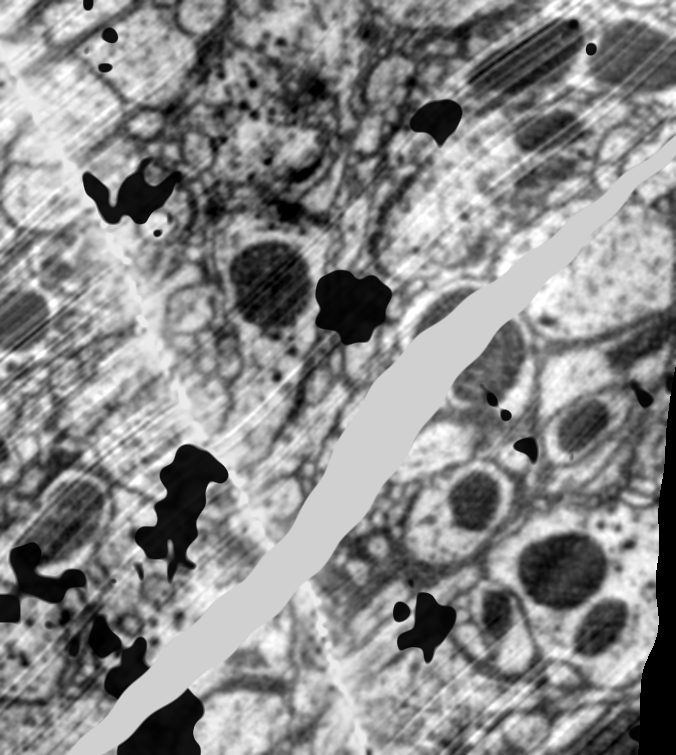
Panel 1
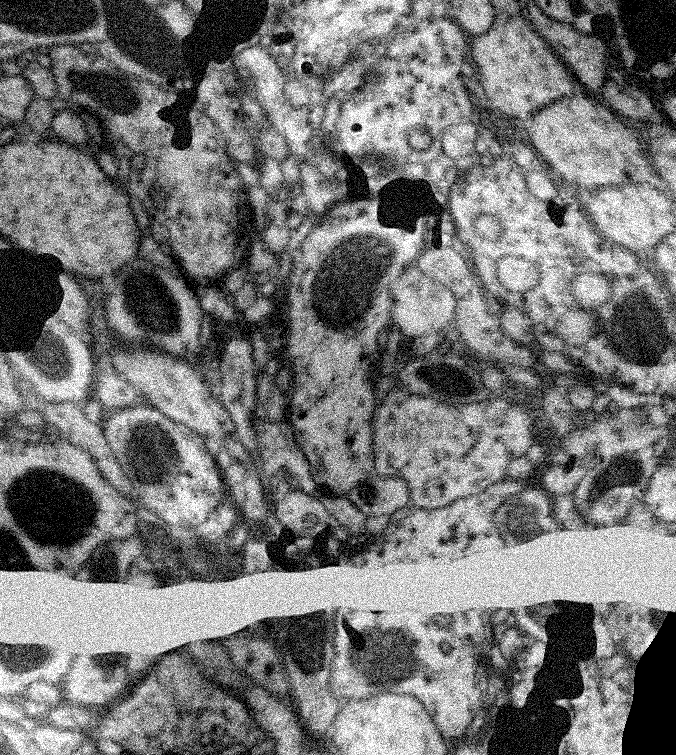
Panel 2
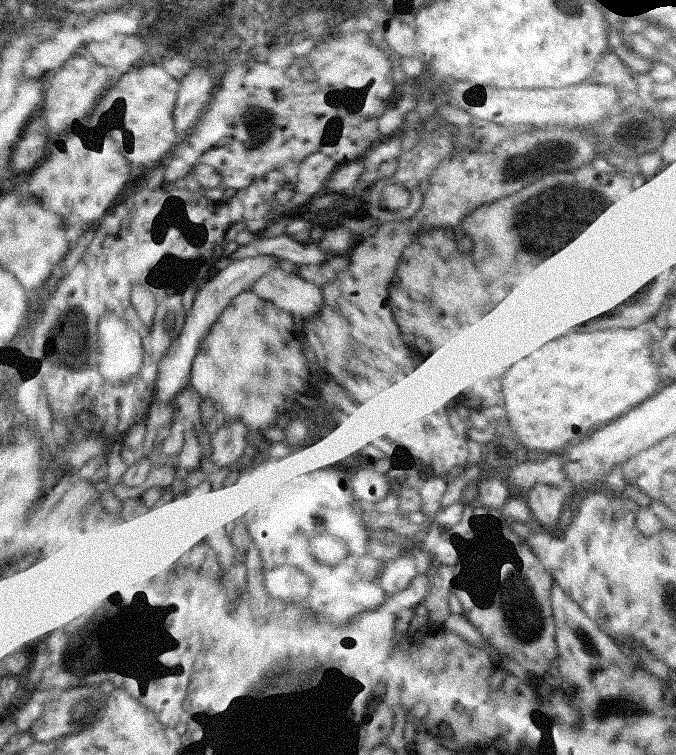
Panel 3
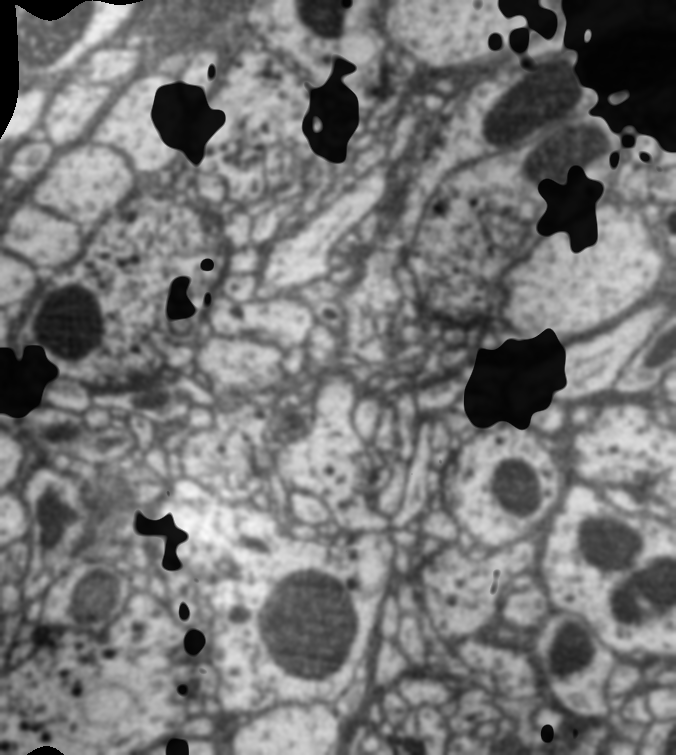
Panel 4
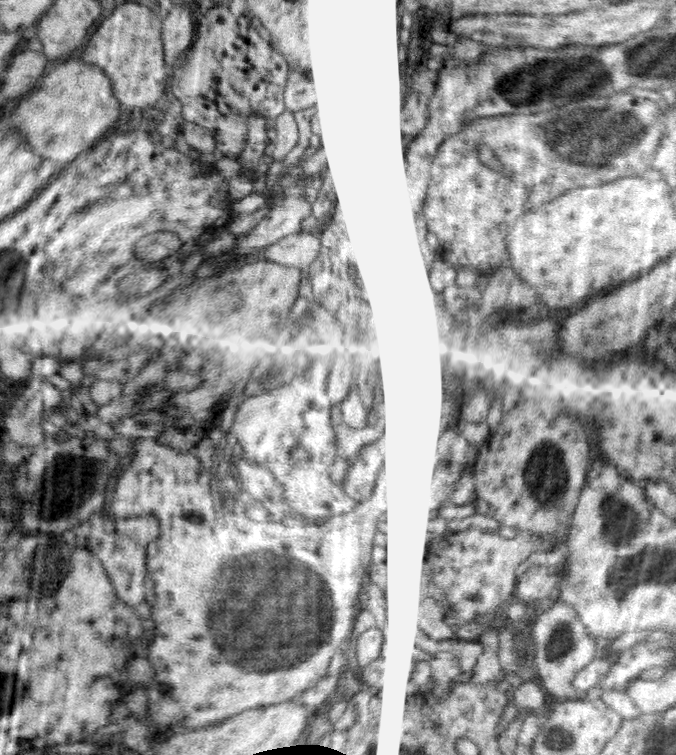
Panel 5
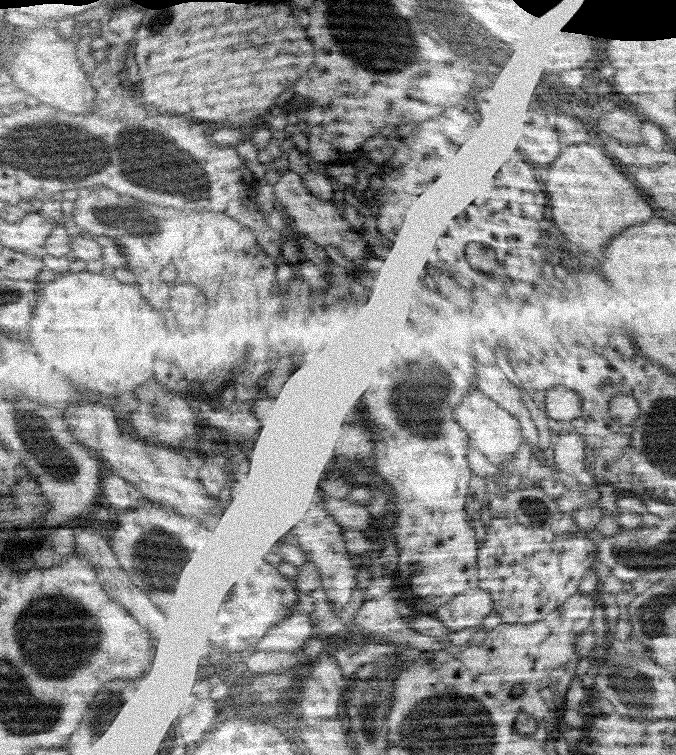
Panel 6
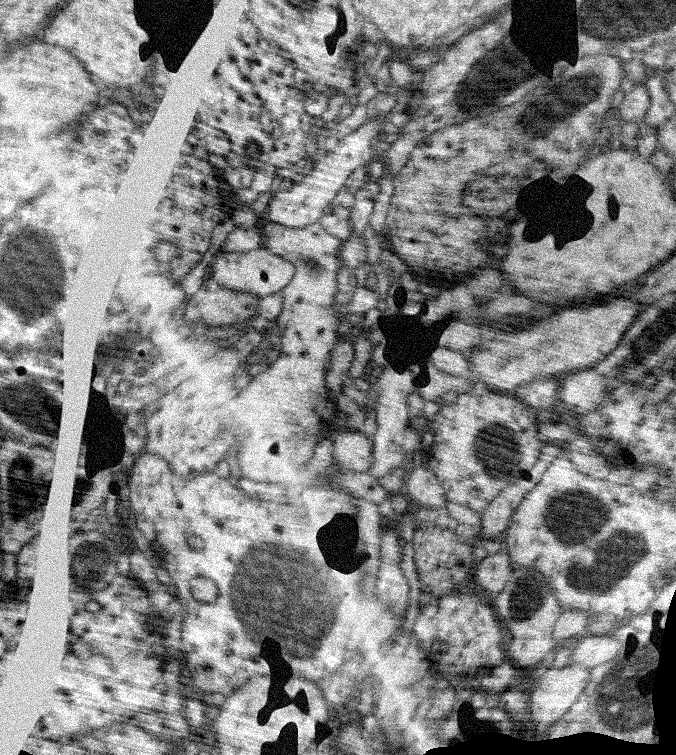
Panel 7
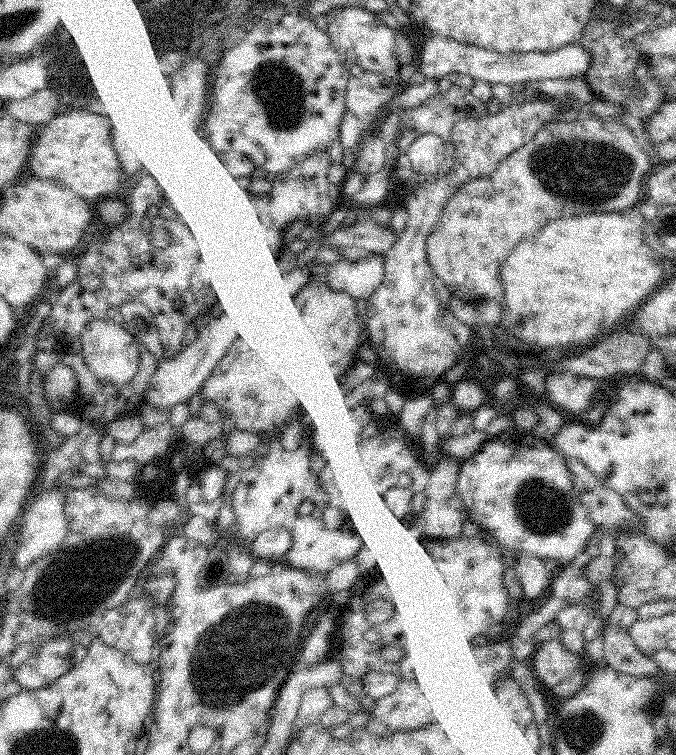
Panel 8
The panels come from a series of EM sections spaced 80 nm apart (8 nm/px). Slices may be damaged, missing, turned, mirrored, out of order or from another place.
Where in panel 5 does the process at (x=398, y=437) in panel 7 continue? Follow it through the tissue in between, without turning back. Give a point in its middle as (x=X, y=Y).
(x=254, y=616)

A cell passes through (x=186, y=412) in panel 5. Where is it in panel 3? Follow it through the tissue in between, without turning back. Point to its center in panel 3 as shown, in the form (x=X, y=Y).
(x=227, y=447)

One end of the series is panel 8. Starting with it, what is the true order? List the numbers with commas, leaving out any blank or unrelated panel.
8, 3, 5, 4, 7, 6, 2, 1

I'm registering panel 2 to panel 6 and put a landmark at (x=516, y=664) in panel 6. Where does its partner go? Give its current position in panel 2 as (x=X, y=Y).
(x=446, y=545)

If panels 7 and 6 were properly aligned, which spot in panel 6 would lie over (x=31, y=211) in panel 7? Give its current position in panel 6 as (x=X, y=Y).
(x=667, y=379)

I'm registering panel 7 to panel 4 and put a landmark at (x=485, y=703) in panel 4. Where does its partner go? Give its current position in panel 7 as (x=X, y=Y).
(x=449, y=670)

